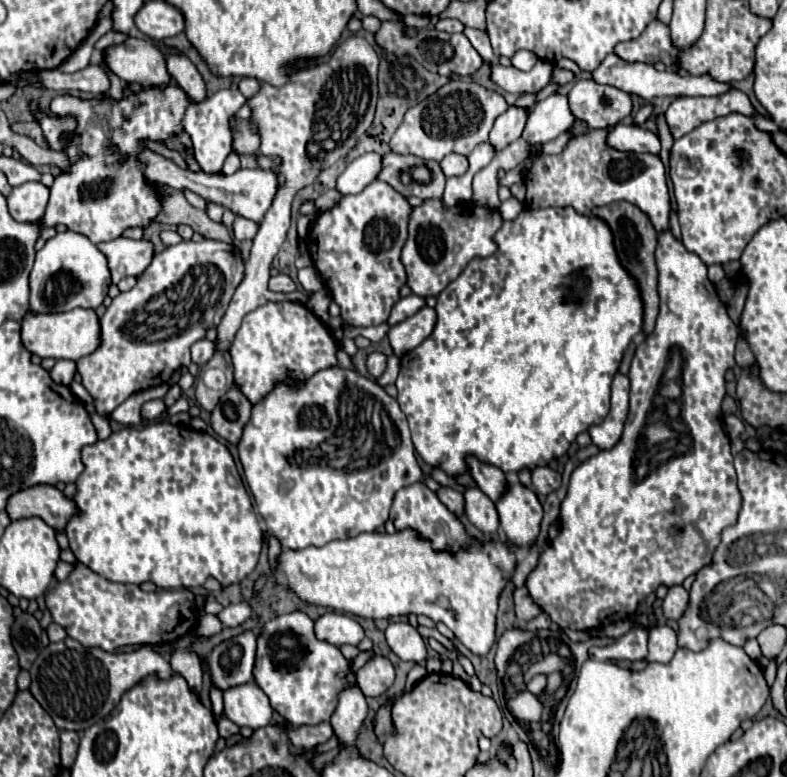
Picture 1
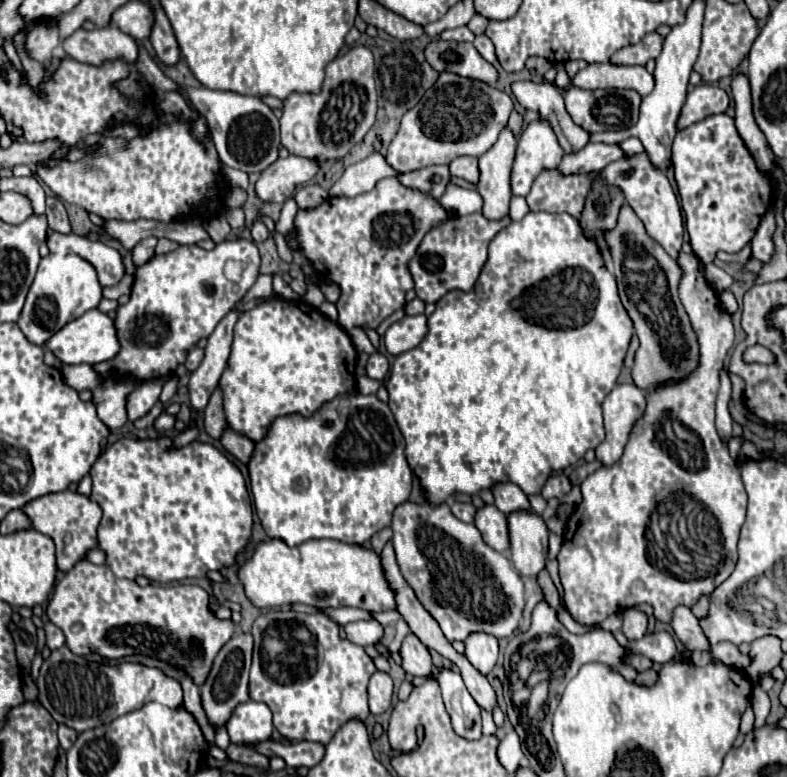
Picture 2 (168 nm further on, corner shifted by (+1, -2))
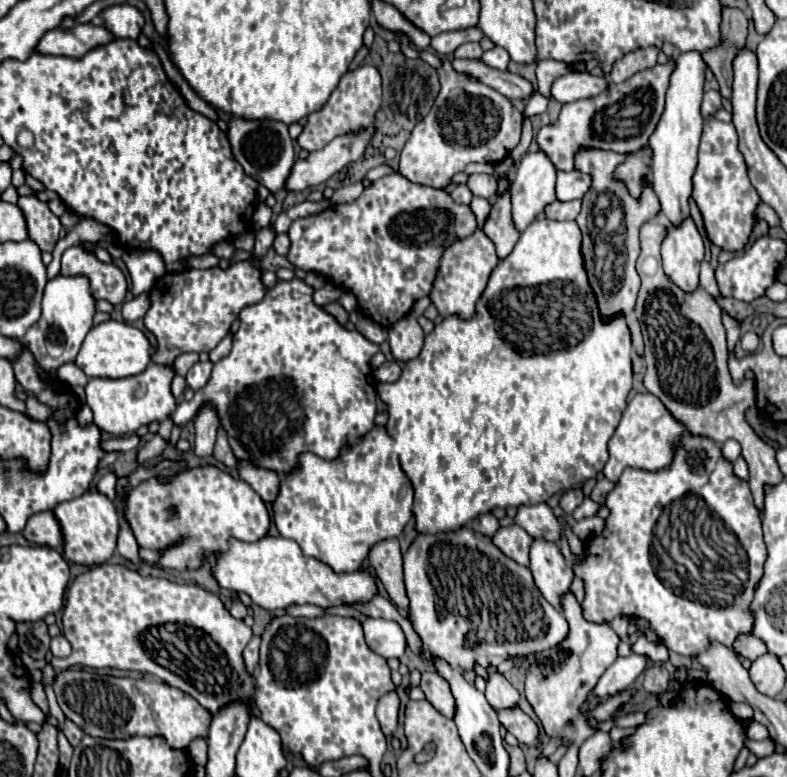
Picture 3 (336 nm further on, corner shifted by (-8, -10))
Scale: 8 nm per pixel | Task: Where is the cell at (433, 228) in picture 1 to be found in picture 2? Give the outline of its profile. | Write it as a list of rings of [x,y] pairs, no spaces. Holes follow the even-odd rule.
[[[475,212],[469,216],[451,216],[447,222],[431,228],[409,262],[417,298],[423,302],[437,302],[449,290],[471,290],[485,266],[489,242],[509,222],[509,216],[505,216],[505,220],[485,220],[481,212]]]

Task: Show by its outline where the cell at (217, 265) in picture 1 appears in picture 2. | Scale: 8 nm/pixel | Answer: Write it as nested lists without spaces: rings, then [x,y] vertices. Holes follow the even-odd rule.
[[[225,240],[217,244],[213,250],[203,250],[199,246],[179,246],[173,252],[153,256],[149,262],[137,268],[129,302],[117,306],[115,330],[121,344],[119,354],[113,360],[93,364],[93,370],[101,376],[101,380],[109,380],[113,376],[131,376],[137,382],[167,378],[175,374],[177,366],[185,362],[189,350],[197,346],[201,338],[211,336],[219,320],[247,294],[247,290],[255,284],[257,276],[259,276],[259,252],[251,240]],[[227,260],[239,260],[243,264],[241,278],[237,282],[231,282],[225,276]]]

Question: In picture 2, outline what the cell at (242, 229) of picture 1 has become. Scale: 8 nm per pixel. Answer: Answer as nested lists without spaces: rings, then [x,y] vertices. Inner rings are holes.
[[[259,220],[253,222],[253,226],[251,226],[251,238],[253,238],[253,242],[263,242],[263,240],[269,238],[269,230],[265,228],[263,222],[259,222]]]

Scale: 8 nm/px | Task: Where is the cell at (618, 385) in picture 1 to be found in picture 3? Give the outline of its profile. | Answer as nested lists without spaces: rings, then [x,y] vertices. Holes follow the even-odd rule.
[[[636,394],[628,402],[628,406],[622,414],[622,420],[608,444],[610,458],[602,472],[610,482],[618,482],[624,468],[628,468],[628,466],[648,470],[648,472],[658,472],[658,470],[670,468],[674,454],[678,450],[680,438],[686,434],[690,434],[686,430],[686,426],[678,424],[678,420],[674,420],[674,416],[670,416],[668,408],[654,394]]]

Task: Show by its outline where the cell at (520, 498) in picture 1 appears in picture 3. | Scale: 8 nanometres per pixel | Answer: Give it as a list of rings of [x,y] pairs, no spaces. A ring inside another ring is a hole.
[[[534,540],[530,548],[530,570],[542,596],[562,612],[562,596],[570,590],[574,570],[566,564],[554,542]]]

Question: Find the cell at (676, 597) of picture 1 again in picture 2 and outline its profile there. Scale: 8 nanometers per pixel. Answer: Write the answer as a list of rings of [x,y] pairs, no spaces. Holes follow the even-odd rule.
[[[683,604],[677,606],[671,616],[671,628],[675,630],[677,638],[685,644],[685,648],[689,648],[689,650],[707,650],[709,648],[709,642],[703,636],[699,622],[697,622],[695,614],[691,612],[691,608],[685,608]]]

